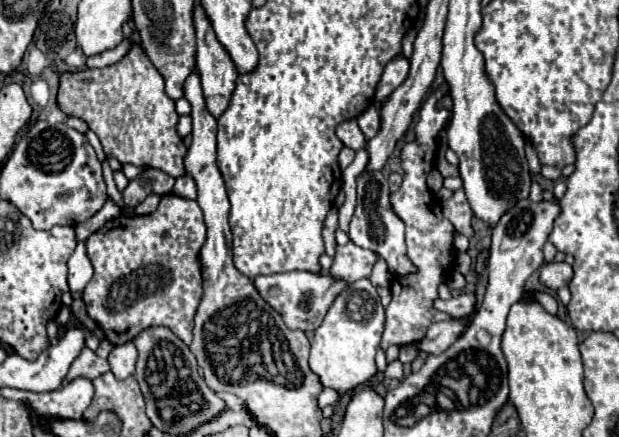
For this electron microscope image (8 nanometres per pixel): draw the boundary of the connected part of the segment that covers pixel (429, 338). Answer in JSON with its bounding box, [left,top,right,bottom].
[418,320,464,356]

